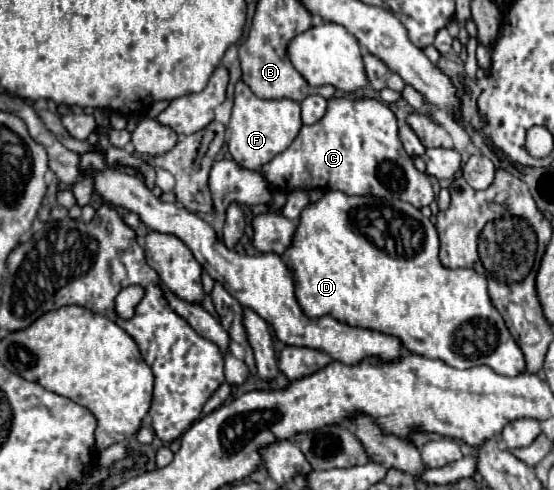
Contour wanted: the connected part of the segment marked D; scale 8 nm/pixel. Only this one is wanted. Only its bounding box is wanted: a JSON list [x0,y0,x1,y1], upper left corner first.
[283,191,525,375]

